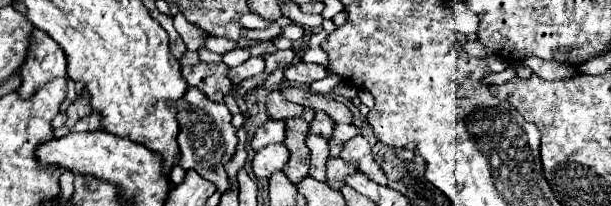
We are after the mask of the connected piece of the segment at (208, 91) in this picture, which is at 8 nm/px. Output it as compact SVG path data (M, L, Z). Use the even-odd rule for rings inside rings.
M199 63L195 67L183 67L183 77L189 85L199 87L215 103L223 103L225 95L233 91L227 71L229 67L225 63Z

